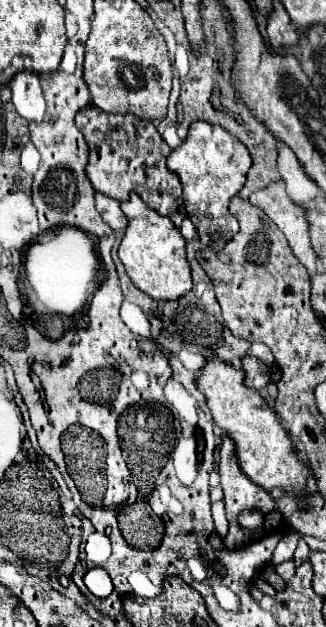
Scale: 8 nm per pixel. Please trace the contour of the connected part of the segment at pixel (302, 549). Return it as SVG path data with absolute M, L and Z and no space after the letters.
M302 539L298 542L297 548L294 553L294 563L300 566L303 562L309 559L310 549L306 542Z

